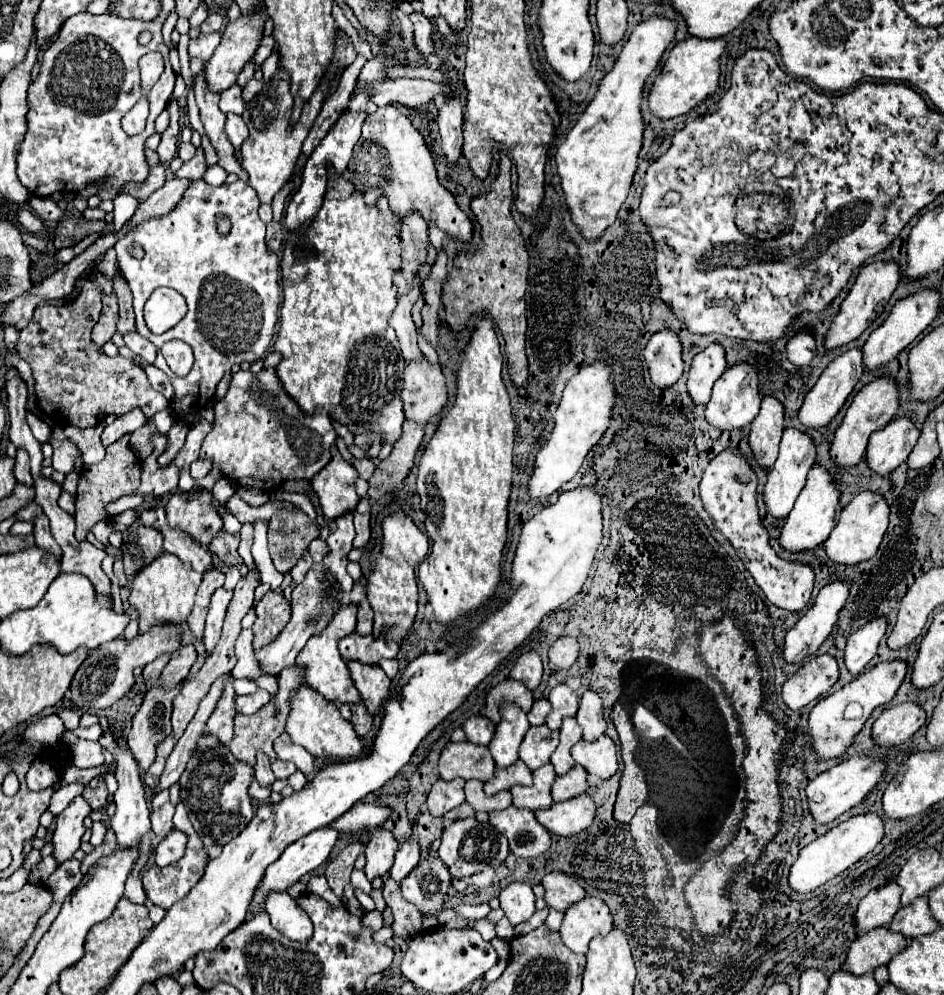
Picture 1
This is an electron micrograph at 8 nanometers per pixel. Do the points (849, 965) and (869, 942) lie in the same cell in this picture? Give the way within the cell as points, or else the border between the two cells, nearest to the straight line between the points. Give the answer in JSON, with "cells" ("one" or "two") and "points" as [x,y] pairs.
{"cells":"one","points":[[865,954]]}

